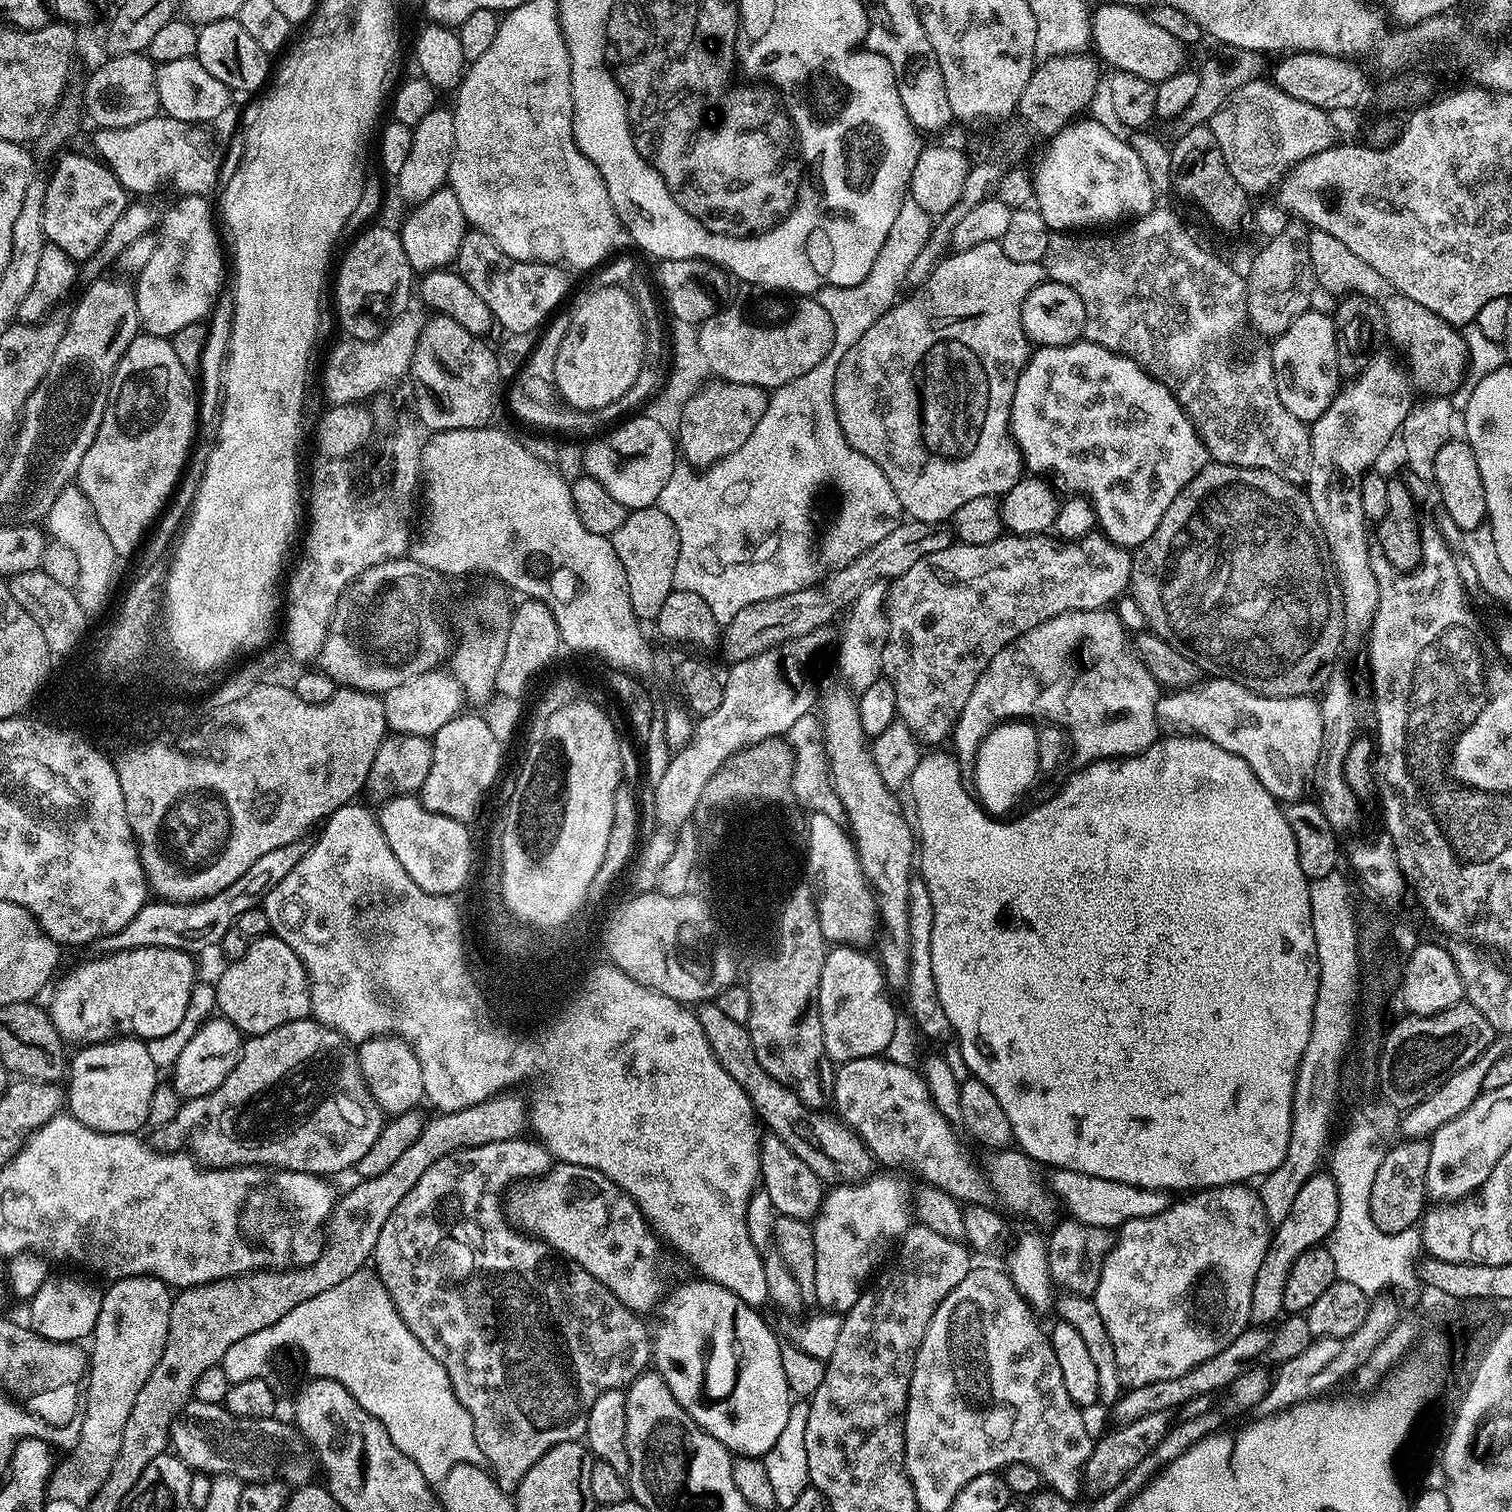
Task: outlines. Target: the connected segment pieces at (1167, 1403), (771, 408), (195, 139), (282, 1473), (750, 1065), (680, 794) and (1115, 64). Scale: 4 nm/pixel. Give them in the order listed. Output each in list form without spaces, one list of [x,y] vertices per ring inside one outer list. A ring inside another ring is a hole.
[[[1249,1326],[1244,1329],[1226,1350],[1218,1350],[1214,1358],[1194,1366],[1194,1370],[1186,1370],[1178,1378],[1158,1378],[1158,1382],[1150,1382],[1146,1386],[1127,1389],[1115,1404],[1111,1405],[1110,1412],[1116,1419],[1117,1425],[1123,1426],[1130,1422],[1138,1422],[1138,1418],[1146,1418],[1146,1414],[1162,1414],[1163,1412],[1172,1414],[1180,1409],[1184,1403],[1198,1395],[1208,1395],[1223,1393],[1228,1388],[1238,1374],[1242,1374],[1247,1368],[1253,1367],[1257,1363],[1259,1356],[1263,1357],[1268,1350],[1269,1333],[1263,1332],[1260,1328]]]
[[[830,351],[821,364],[814,366],[814,370],[806,370],[806,374],[775,389],[769,395],[766,414],[762,414],[758,426],[754,426],[754,434],[750,434],[750,438],[746,438],[746,442],[742,442],[742,446],[738,446],[734,454],[722,458],[717,464],[712,464],[703,470],[697,470],[687,462],[677,463],[675,470],[670,474],[670,482],[662,486],[658,507],[662,510],[662,514],[666,514],[666,518],[670,518],[670,522],[674,522],[674,530],[678,530],[680,545],[678,562],[674,570],[674,585],[679,591],[689,592],[702,598],[702,590],[760,590],[762,594],[766,594],[766,599],[778,598],[779,595],[810,587],[825,575],[826,570],[846,567],[848,563],[854,561],[854,558],[858,558],[863,551],[870,549],[870,546],[881,541],[902,523],[902,509],[898,502],[898,494],[894,486],[890,486],[886,474],[882,474],[882,470],[878,470],[878,466],[874,466],[874,462],[870,462],[866,454],[858,454],[852,449],[842,434],[842,426],[838,422],[838,414],[834,406],[834,374],[838,370],[840,357],[839,351]],[[823,488],[833,488],[836,491],[836,517],[825,526],[824,533],[820,536],[820,544],[816,544],[816,532],[812,529],[812,507],[816,504],[816,495]]]
[[[157,114],[138,126],[129,128],[96,128],[92,142],[100,151],[99,157],[108,169],[118,178],[120,185],[129,193],[152,192],[155,188],[177,188],[180,196],[204,196],[212,187],[217,187],[221,153],[216,153],[216,144],[212,141],[209,129],[202,124],[182,122],[173,116]]]
[[[193,1399],[172,1423],[171,1447],[189,1469],[209,1474],[237,1476],[245,1482],[259,1482],[279,1478],[289,1486],[307,1484],[313,1479],[314,1453],[299,1428],[283,1424],[280,1418],[270,1420],[243,1420],[218,1404],[207,1404]]]
[[[715,1002],[701,1003],[695,1013],[706,1042],[710,1042],[710,1050],[714,1050],[714,1058],[718,1058],[722,1070],[726,1070],[726,1074],[746,1090],[746,1098],[750,1098],[754,1106],[757,1121],[771,1135],[786,1142],[786,1146],[790,1146],[790,1150],[798,1154],[814,1174],[818,1174],[821,1182],[832,1186],[859,1184],[873,1175],[872,1152],[862,1143],[857,1132],[835,1115],[827,1116],[827,1111],[806,1107],[791,1090],[782,1086],[782,1082],[770,1078],[770,1074],[762,1070],[762,1062],[758,1062],[758,1054],[754,1054],[752,1039],[745,1025],[733,1022],[723,1010],[718,1010]]]
[[[817,630],[790,640],[780,647],[731,665],[728,677],[723,677],[722,702],[714,714],[699,717],[693,723],[692,736],[669,764],[663,765],[655,781],[656,793],[652,796],[652,808],[661,829],[678,830],[692,820],[692,812],[701,807],[702,786],[710,782],[710,774],[722,766],[722,762],[763,740],[780,738],[787,734],[794,722],[813,711],[816,692],[812,680],[804,673],[808,659],[823,642],[824,632]]]
[[[1123,2],[1104,4],[1100,9],[1095,9],[1091,43],[1094,48],[1096,44],[1095,51],[1105,65],[1112,64],[1108,66],[1117,72],[1138,74],[1138,78],[1146,78],[1153,82],[1170,78],[1185,67],[1185,45],[1179,44],[1174,34],[1166,34],[1166,30],[1154,26],[1154,22],[1150,22],[1141,9],[1127,8]]]

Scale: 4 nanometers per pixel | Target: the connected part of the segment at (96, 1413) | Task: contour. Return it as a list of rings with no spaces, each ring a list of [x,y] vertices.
[[[134,1275],[124,1279],[113,1281],[103,1293],[101,1309],[98,1312],[98,1320],[95,1330],[90,1337],[89,1367],[86,1374],[84,1395],[82,1398],[82,1411],[78,1426],[78,1438],[71,1445],[70,1454],[53,1467],[53,1472],[46,1482],[46,1496],[48,1500],[68,1500],[74,1504],[87,1507],[92,1498],[101,1489],[110,1469],[121,1449],[123,1427],[130,1416],[131,1407],[138,1398],[138,1393],[154,1366],[158,1364],[162,1356],[162,1350],[166,1346],[166,1337],[169,1333],[169,1314],[172,1309],[173,1293],[169,1285],[164,1284],[156,1276]]]

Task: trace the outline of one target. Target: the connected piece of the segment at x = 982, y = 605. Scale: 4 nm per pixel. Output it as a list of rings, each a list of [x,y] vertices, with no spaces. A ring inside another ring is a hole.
[[[1001,534],[994,542],[986,542],[985,544],[961,544],[959,542],[953,542],[948,545],[946,549],[935,551],[934,554],[927,554],[926,557],[919,558],[918,562],[914,563],[914,566],[910,567],[910,570],[906,570],[900,577],[891,581],[888,584],[888,595],[884,601],[884,618],[888,624],[888,637],[886,638],[886,644],[882,650],[882,666],[880,667],[883,679],[890,682],[890,686],[894,686],[894,698],[896,699],[896,714],[902,723],[907,726],[913,734],[916,735],[917,740],[920,741],[921,745],[924,746],[936,746],[939,740],[947,741],[951,737],[958,718],[962,714],[962,710],[966,706],[966,701],[970,699],[971,692],[974,691],[974,682],[978,682],[978,678],[982,674],[982,670],[986,670],[986,666],[990,666],[990,658],[994,658],[994,654],[998,654],[998,650],[1002,650],[1008,644],[1014,643],[1016,639],[1022,634],[1026,634],[1034,626],[1038,626],[1042,622],[1046,622],[1050,618],[1054,618],[1058,614],[1063,612],[1081,612],[1082,610],[1094,610],[1095,608],[1107,609],[1109,605],[1120,599],[1121,596],[1125,595],[1129,591],[1132,583],[1132,552],[1129,549],[1121,548],[1119,544],[1115,544],[1113,540],[1108,539],[1103,534],[1089,534],[1081,537],[1077,542],[1075,540],[1063,540],[1057,538],[1052,534],[1041,534],[1038,536],[1017,536],[1015,534]]]

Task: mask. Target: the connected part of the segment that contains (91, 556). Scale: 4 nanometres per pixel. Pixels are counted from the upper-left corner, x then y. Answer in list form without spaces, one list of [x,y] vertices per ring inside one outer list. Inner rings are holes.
[[[69,486],[54,500],[54,506],[46,517],[47,524],[47,535],[55,543],[70,546],[70,550],[74,550],[74,558],[78,558],[78,582],[74,591],[82,610],[85,614],[102,611],[108,600],[108,591],[112,588],[112,579],[116,576],[118,557],[114,542],[110,542],[110,534],[106,534],[102,522],[94,514],[94,506],[90,506],[79,487]]]

